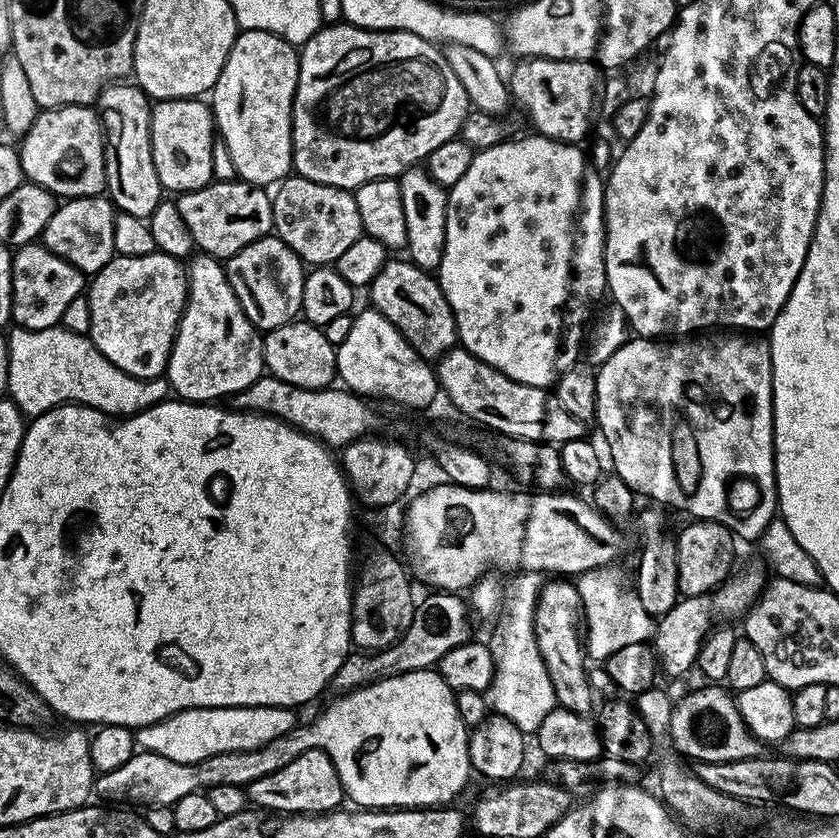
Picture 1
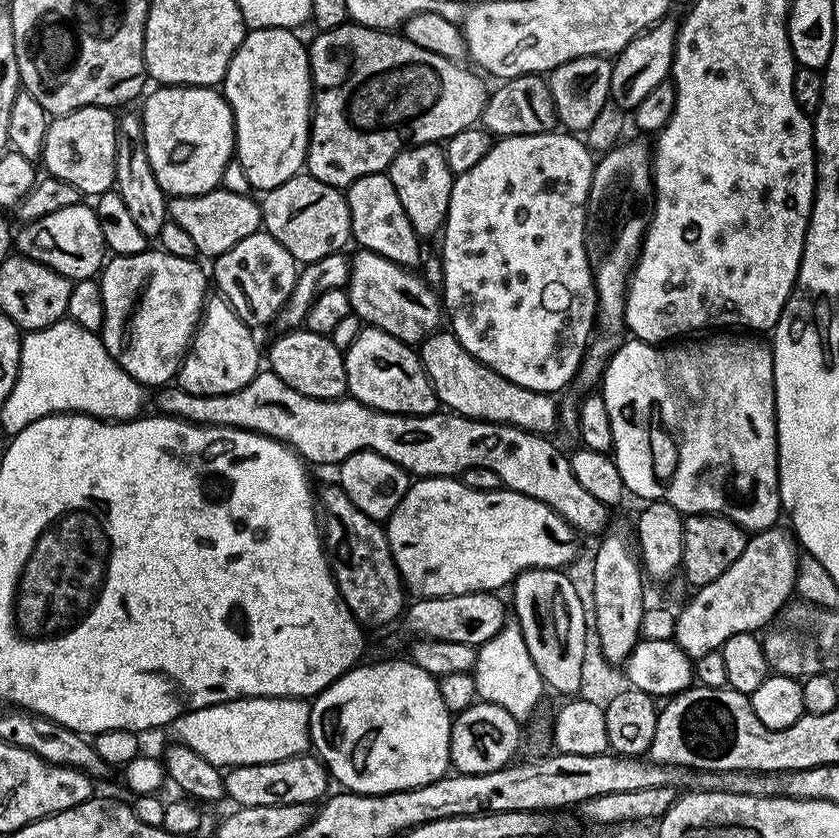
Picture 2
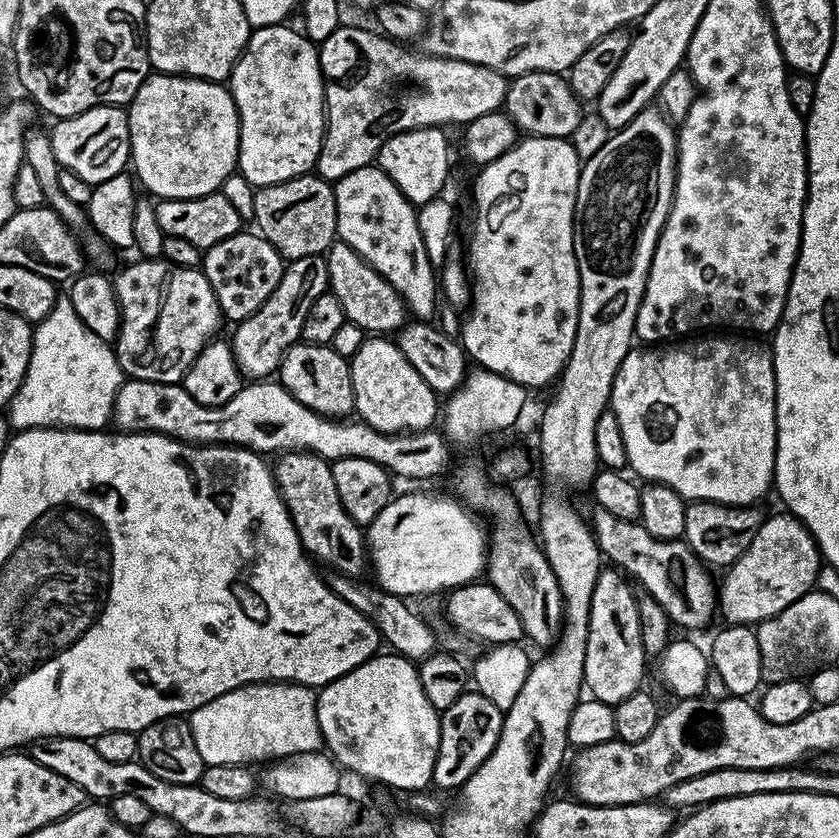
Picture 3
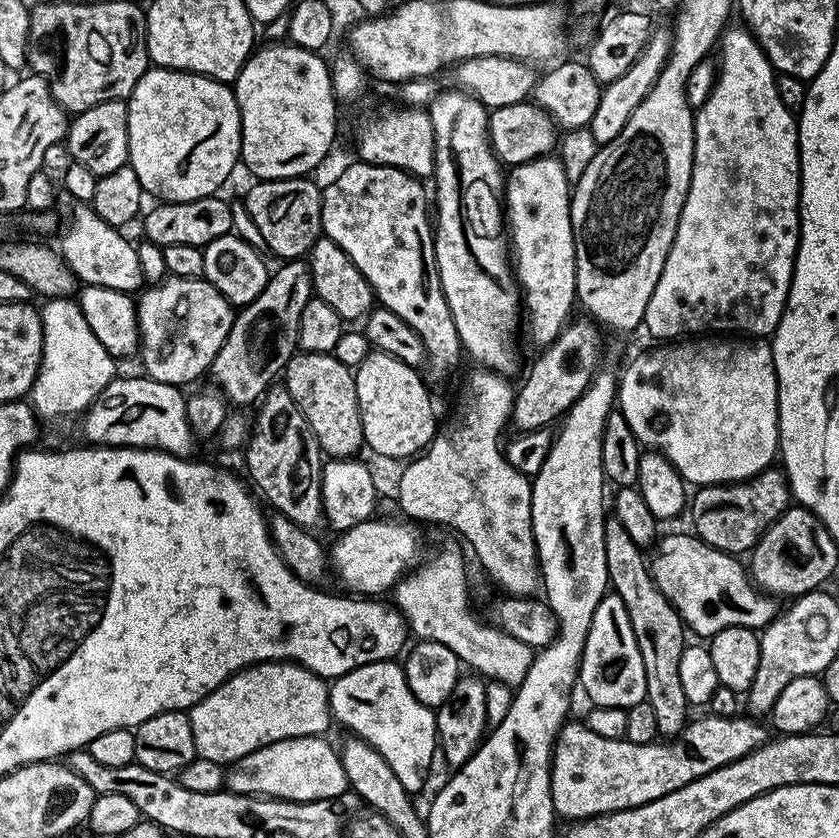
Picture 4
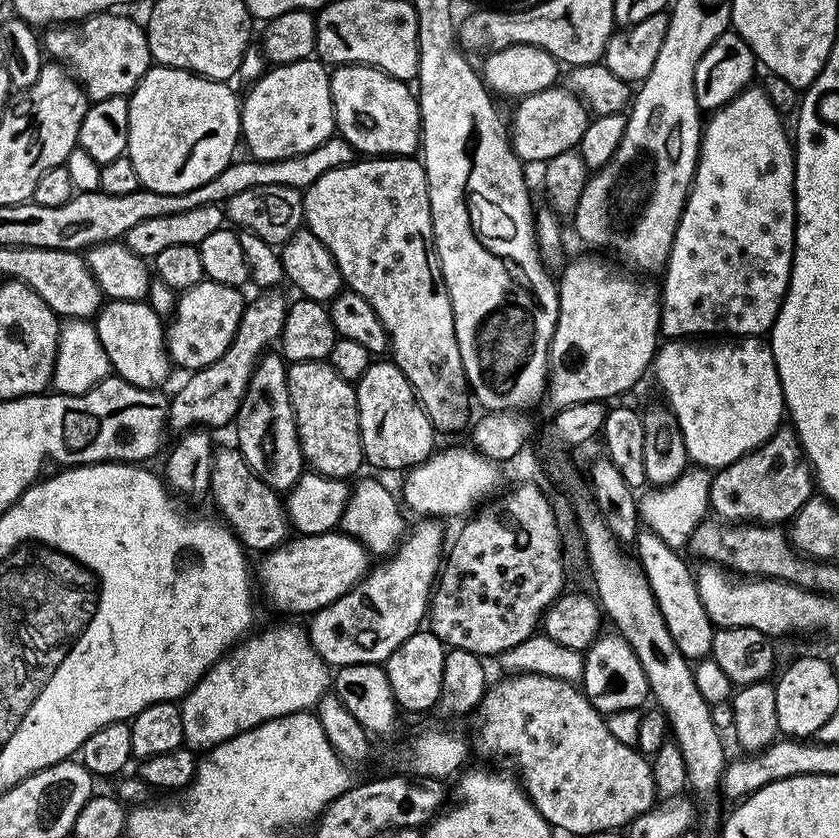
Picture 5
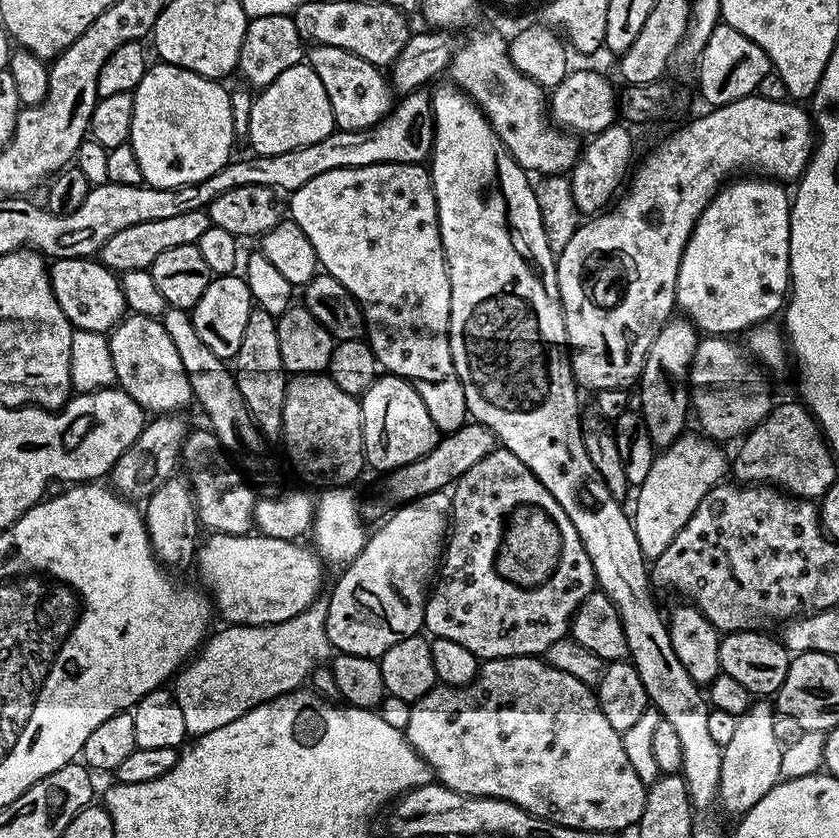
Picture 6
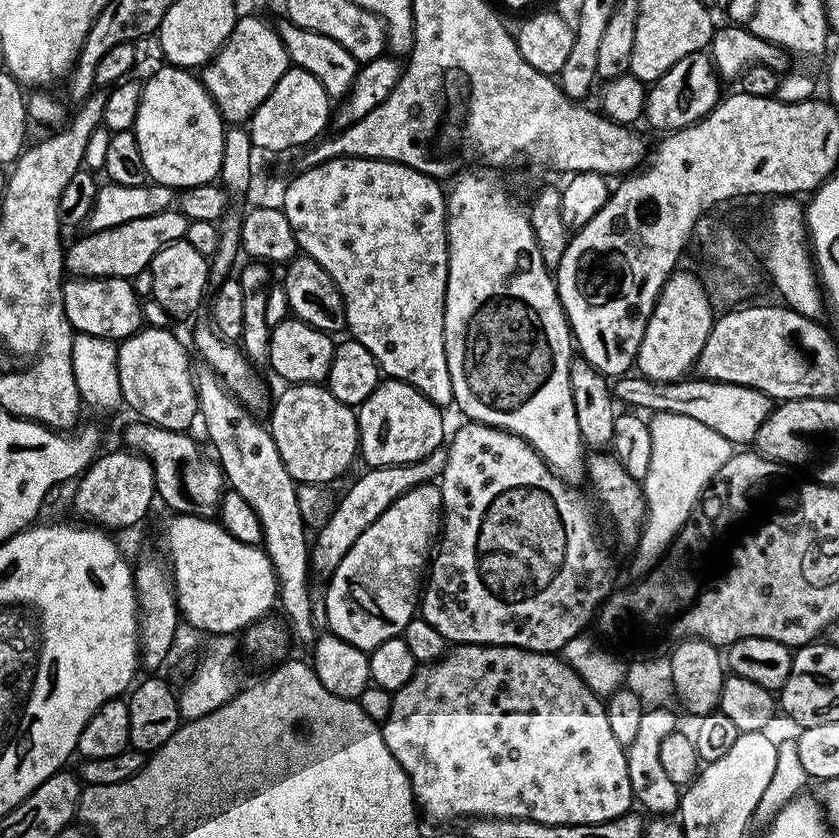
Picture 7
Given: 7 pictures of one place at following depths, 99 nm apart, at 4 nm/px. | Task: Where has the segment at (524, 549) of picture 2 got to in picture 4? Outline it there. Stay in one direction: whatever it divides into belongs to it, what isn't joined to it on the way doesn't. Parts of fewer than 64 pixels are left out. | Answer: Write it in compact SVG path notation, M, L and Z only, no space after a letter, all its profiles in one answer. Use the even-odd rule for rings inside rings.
M373 518L335 537L336 545L330 548L330 568L335 579L337 576L349 588L345 588L349 593L364 598L379 597L379 592L392 590L401 577L417 563L420 540L411 528L413 525L400 520Z

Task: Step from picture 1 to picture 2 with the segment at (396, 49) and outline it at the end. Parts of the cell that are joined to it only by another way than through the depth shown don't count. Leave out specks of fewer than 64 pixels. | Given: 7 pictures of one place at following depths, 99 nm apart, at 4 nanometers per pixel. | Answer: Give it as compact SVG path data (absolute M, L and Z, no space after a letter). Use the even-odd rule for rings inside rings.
M346 22L337 28L325 28L315 33L312 44L307 45L308 61L312 71L312 129L308 135L308 158L306 161L307 175L318 178L318 182L326 182L337 186L347 186L366 174L384 172L392 159L409 146L417 144L434 144L447 142L451 136L458 134L458 130L473 127L479 121L484 103L488 100L489 89L475 76L477 73L471 67L463 68L463 63L442 58L442 54L434 54L422 46L414 46L414 42L407 40L403 34L392 30L367 28L353 22Z

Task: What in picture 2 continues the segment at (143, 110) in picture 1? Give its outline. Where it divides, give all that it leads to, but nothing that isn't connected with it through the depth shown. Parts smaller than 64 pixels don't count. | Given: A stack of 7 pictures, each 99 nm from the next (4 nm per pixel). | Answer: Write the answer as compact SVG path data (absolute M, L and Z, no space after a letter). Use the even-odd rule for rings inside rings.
M139 115L123 116L118 120L116 137L116 182L114 191L126 202L126 210L134 217L138 230L150 238L159 237L162 226L168 221L169 197L158 186L154 178L154 170L150 166L150 158L146 158L144 145L144 126Z

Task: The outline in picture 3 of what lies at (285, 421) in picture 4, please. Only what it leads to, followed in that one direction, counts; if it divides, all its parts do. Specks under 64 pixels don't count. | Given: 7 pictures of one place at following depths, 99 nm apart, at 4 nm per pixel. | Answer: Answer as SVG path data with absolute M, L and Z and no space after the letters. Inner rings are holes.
M285 452L277 455L275 460L276 487L288 507L305 552L313 561L332 568L328 570L333 573L363 577L360 575L366 572L370 564L366 555L366 532L354 522L354 518L350 518L350 514L346 514L342 498L338 498L338 486L334 486L331 463L314 452Z

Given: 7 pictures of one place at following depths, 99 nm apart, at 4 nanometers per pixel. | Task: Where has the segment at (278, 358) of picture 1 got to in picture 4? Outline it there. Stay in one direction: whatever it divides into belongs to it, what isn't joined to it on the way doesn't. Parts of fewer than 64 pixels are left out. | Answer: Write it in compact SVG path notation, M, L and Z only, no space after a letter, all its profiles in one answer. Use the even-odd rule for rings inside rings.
M297 351L283 370L282 383L290 398L294 398L296 409L306 418L325 457L346 460L365 447L358 406L358 381L353 369L342 366L330 352Z

